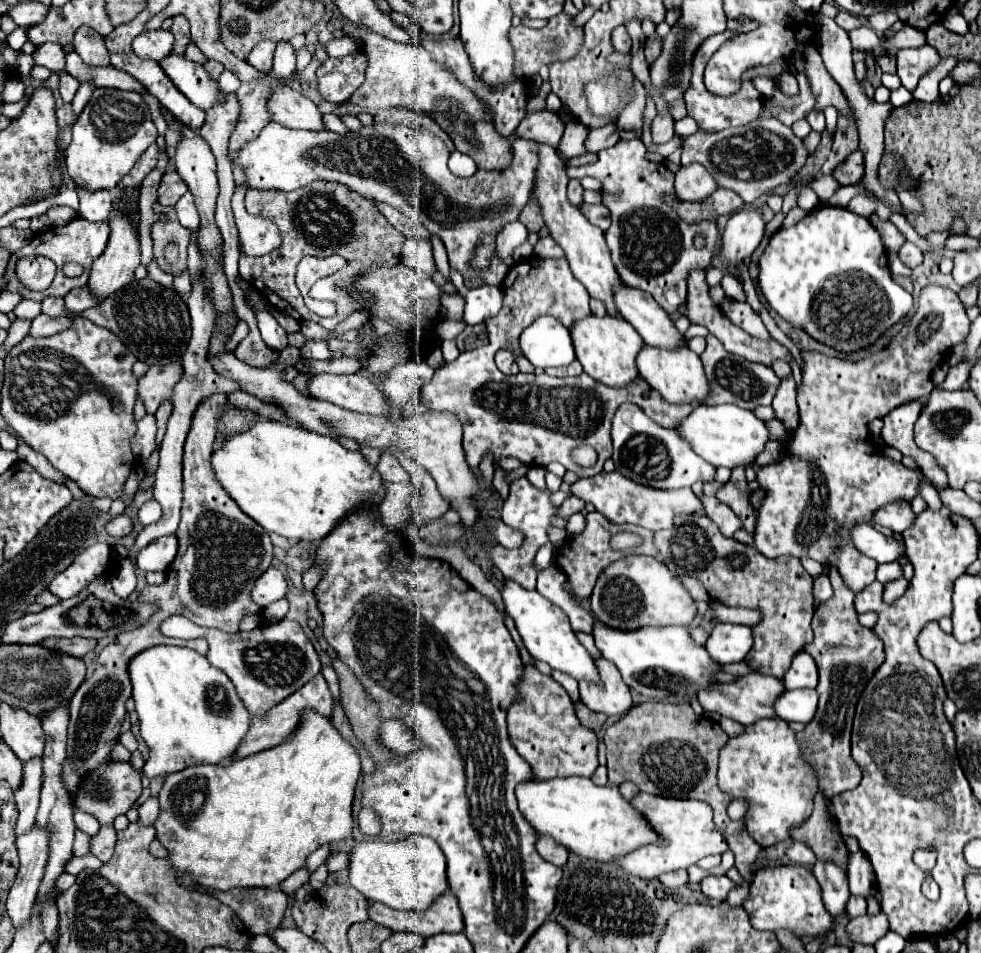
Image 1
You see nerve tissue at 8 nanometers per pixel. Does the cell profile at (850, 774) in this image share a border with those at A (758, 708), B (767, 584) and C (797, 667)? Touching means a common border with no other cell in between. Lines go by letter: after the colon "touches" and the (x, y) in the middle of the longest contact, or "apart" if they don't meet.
A: apart
B: touches (811, 629)
C: touches (816, 666)

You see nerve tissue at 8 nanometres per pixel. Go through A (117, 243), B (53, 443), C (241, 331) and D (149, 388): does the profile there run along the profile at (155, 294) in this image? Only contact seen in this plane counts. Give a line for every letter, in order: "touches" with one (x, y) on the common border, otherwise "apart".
A: touches (116, 291)
B: touches (114, 334)
C: apart
D: touches (164, 364)

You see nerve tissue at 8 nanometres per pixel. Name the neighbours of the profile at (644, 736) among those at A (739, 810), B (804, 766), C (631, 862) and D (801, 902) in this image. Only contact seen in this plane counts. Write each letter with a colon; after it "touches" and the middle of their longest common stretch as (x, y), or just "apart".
A: touches (729, 816)
B: touches (717, 772)
C: touches (692, 799)
D: touches (749, 890)

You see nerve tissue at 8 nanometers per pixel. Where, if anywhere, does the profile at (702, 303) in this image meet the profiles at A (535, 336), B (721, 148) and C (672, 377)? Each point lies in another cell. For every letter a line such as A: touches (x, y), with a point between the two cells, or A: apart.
A: apart
B: apart
C: apart

